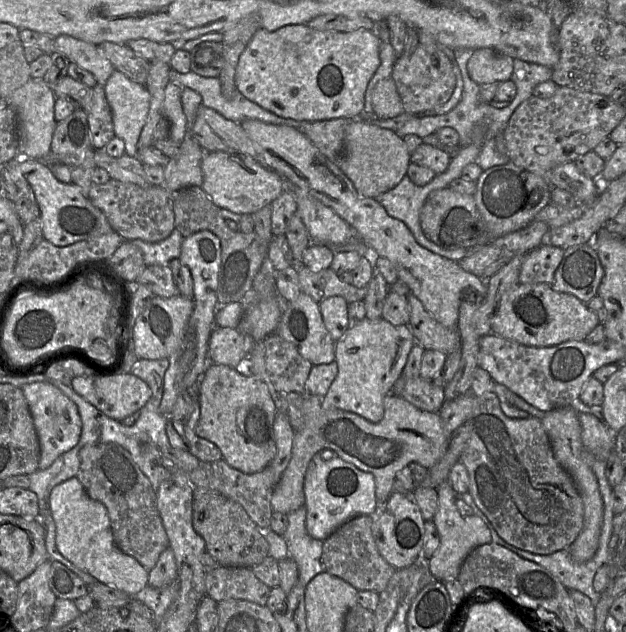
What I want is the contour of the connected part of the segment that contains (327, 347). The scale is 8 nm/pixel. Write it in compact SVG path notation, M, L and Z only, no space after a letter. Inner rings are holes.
M300 293L296 299L287 303L285 311L280 315L276 333L291 343L312 366L329 364L335 359L335 342L323 323L319 304L304 293Z

